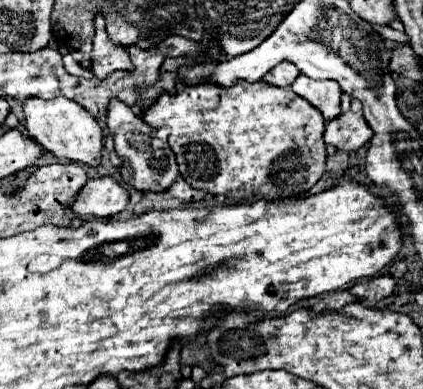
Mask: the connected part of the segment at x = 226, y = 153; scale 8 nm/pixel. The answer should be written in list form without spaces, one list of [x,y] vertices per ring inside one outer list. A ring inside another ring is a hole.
[[[177,79],[175,95],[163,93],[143,109],[141,117],[151,127],[169,127],[169,147],[175,153],[181,177],[195,189],[229,199],[277,199],[287,201],[309,191],[325,173],[325,141],[323,115],[291,89],[279,89],[265,81],[237,81],[231,87],[213,81],[187,85]]]

